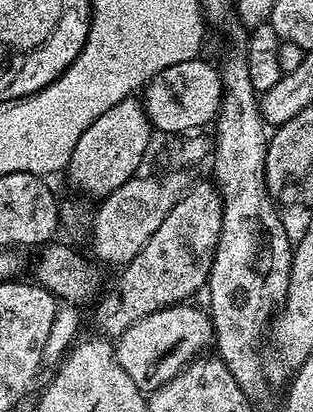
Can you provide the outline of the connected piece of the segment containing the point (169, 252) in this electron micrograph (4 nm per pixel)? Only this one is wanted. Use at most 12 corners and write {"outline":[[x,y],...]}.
{"outline":[[195,182],[93,308],[117,337],[210,278],[222,196]]}

